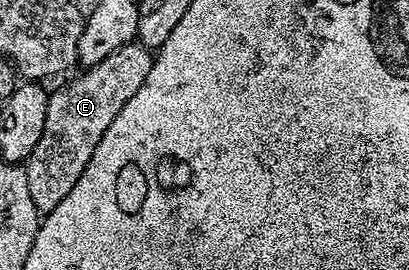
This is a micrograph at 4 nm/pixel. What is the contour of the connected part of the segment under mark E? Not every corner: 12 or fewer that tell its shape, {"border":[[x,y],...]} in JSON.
{"border":[[123,45],[51,90],[26,162],[42,215],[82,179],[153,50]]}

